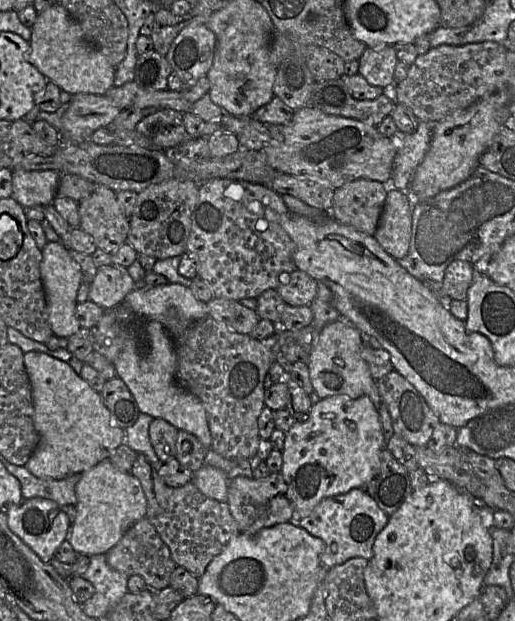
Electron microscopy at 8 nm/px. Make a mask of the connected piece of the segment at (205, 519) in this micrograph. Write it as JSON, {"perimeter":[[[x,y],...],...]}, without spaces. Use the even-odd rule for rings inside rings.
{"perimeter":[[[138,453],[130,473],[139,480],[145,494],[145,518],[169,547],[176,566],[185,568],[199,579],[211,560],[240,533],[228,503],[205,496],[191,481],[180,487],[166,485],[157,469],[141,453]]]}

